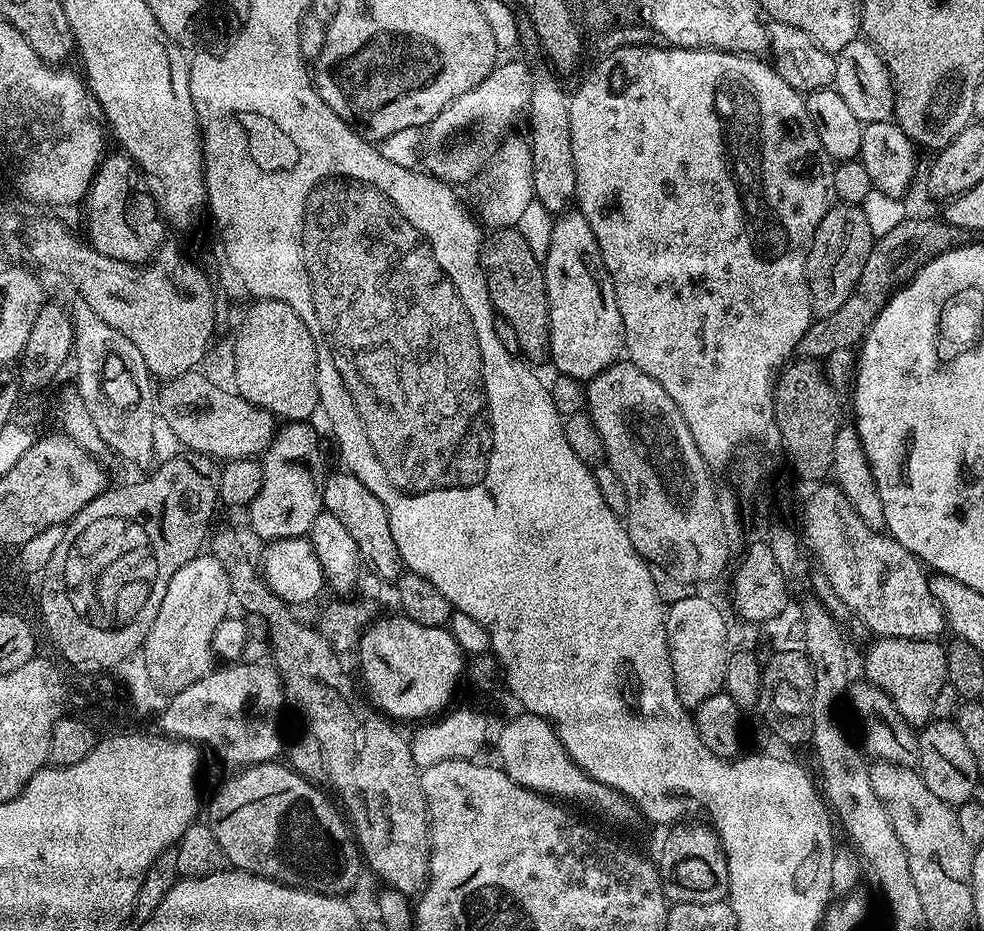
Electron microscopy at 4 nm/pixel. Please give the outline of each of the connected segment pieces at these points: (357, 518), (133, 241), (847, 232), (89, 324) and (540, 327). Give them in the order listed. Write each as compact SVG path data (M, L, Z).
M341 472L330 477L322 486L322 494L324 498L325 511L334 514L336 518L345 526L350 533L350 538L354 539L354 544L358 546L361 554L361 559L368 565L372 566L373 570L384 580L390 581L390 584L395 583L403 575L405 571L404 560L398 552L398 546L395 545L394 536L390 531L389 516L385 512L385 507L378 501L370 490L366 490L360 479L349 472Z
M126 154L120 156L105 155L96 177L88 187L86 205L88 204L88 236L87 243L97 248L106 258L121 260L127 264L143 265L157 255L158 247L152 240L143 240L138 229L132 225L128 217L128 207L132 204L132 195L136 192L136 175L138 169Z
M836 202L828 209L822 222L818 222L806 262L812 311L817 317L833 314L850 297L855 283L861 277L862 266L870 254L873 241L870 226L866 226L863 207Z
M81 296L71 297L68 313L72 320L72 367L74 366L76 377L74 383L80 397L88 410L90 419L105 445L124 459L130 460L140 466L146 465L152 458L154 446L154 422L157 414L150 410L150 404L140 404L129 409L116 409L102 389L102 365L103 351L107 342L115 337L112 327L108 326L102 318L95 313L86 300Z
M500 230L493 240L485 239L480 245L480 265L484 268L484 281L495 315L508 320L518 337L519 355L525 361L549 359L550 310L541 261L536 260L527 242L516 230Z

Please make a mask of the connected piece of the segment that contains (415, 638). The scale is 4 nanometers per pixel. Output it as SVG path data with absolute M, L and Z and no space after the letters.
M403 614L370 624L360 640L359 654L360 672L375 707L400 720L424 722L443 713L466 672L466 654L447 627L422 626Z

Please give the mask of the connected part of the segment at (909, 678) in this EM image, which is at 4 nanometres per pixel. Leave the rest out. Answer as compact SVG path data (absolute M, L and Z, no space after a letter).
M901 636L873 639L864 656L864 672L868 683L878 686L894 702L898 714L913 729L919 730L934 717L934 700L946 685L947 654L945 645L936 638L915 640Z

